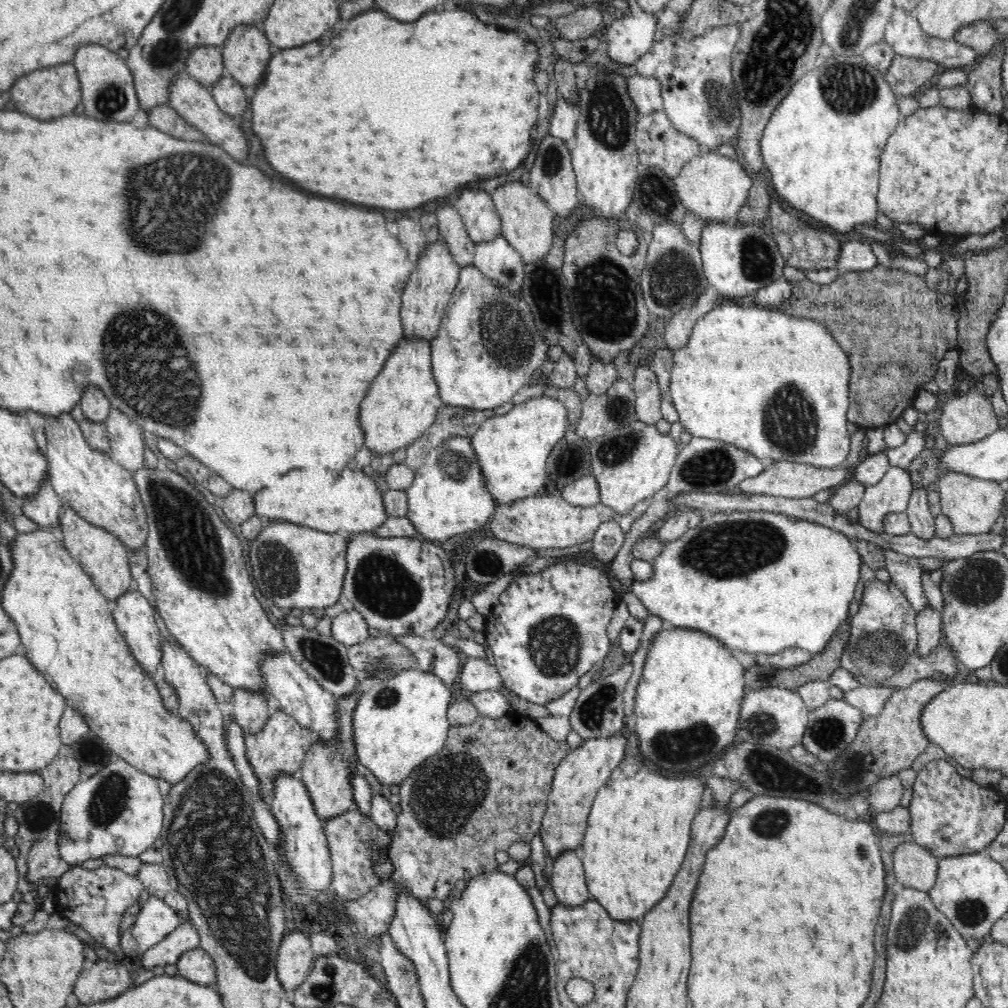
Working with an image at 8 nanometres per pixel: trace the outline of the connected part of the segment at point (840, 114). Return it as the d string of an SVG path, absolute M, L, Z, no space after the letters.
M831 55L812 68L792 86L792 90L772 112L760 140L762 161L778 198L785 199L792 208L806 213L813 222L826 224L836 232L848 232L877 217L880 156L899 123L898 97L884 79L884 73L866 63L862 55Z

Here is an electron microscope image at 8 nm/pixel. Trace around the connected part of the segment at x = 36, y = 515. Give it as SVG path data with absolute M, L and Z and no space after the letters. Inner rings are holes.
M44 479L31 502L25 502L24 516L40 525L42 529L51 530L51 526L59 526L59 516L64 502L54 491L51 480Z

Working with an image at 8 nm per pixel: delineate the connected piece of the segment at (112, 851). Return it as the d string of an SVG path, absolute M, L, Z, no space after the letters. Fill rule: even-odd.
M114 757L86 781L78 781L61 803L56 840L60 856L70 865L106 855L140 856L163 831L163 798L154 777Z

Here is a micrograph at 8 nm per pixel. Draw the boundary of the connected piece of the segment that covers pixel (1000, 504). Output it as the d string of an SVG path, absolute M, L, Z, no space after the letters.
M948 471L940 476L936 490L940 493L940 510L951 520L954 534L984 534L997 528L996 520L1002 515L1006 498L1006 491L999 482Z

